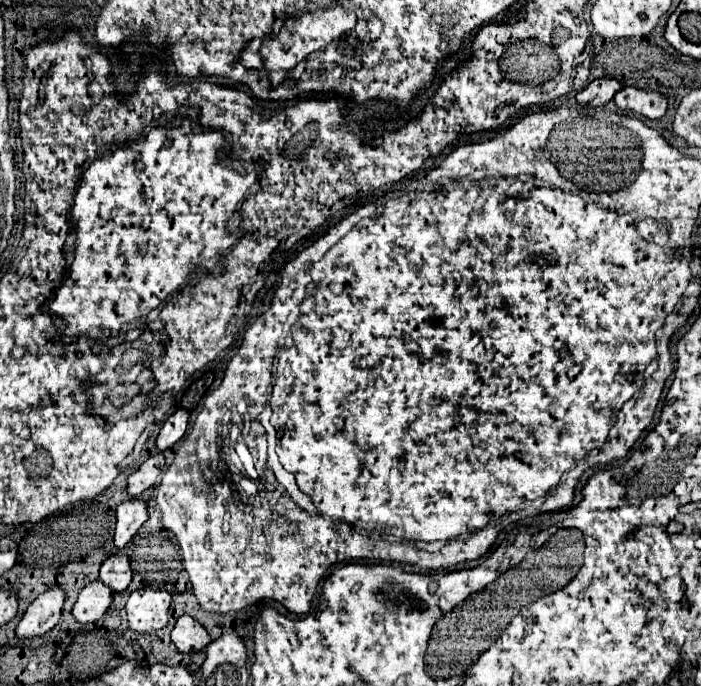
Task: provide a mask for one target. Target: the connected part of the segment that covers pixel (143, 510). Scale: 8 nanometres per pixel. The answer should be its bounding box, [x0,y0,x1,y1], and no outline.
[115,500,147,550]

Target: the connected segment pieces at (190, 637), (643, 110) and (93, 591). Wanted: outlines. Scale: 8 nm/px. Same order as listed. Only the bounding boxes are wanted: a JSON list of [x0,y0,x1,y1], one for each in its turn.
[[171,614,211,652],[615,86,667,120],[73,580,115,624]]

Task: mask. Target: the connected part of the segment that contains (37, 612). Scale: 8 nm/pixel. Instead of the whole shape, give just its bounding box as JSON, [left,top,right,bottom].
[17,586,65,638]

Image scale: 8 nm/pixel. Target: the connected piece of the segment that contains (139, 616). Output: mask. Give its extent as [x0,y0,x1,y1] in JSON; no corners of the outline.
[127,588,171,632]

